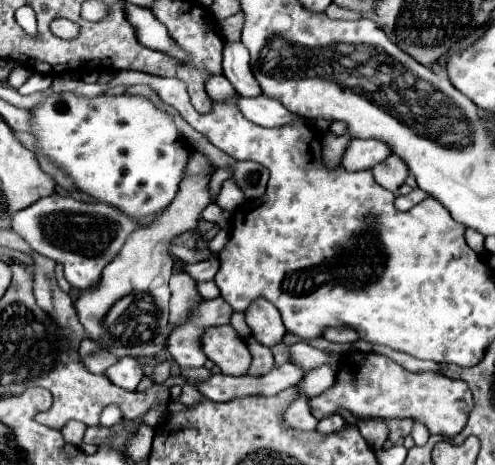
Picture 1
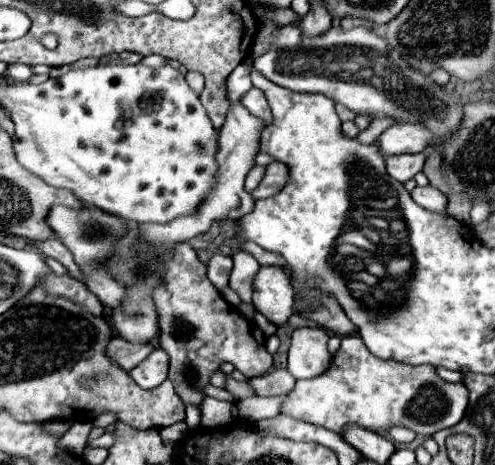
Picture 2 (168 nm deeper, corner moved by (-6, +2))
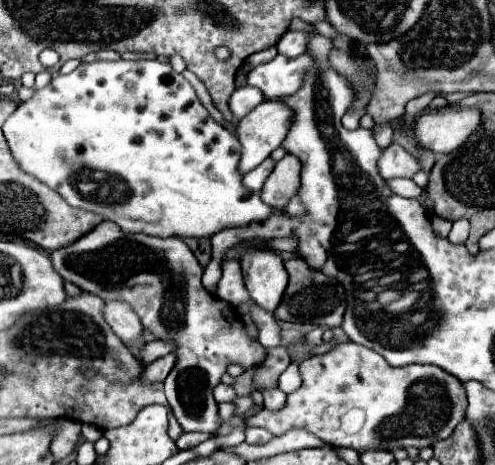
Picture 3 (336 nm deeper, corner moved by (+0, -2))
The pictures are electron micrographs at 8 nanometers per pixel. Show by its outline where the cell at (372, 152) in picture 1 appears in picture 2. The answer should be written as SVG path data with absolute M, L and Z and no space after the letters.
M393 124L389 126L377 140L377 148L381 156L395 156L395 154L417 154L427 148L431 142L431 132L421 124Z

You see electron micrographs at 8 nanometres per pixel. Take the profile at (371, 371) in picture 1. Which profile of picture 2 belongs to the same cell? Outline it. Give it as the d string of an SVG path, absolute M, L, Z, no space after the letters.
M345 336L331 366L317 378L297 380L281 412L333 432L341 432L345 424L357 422L373 432L387 430L389 424L399 424L421 436L433 436L443 428L455 426L465 416L467 404L467 388L461 382L445 382L433 366L409 366L377 358L359 336Z

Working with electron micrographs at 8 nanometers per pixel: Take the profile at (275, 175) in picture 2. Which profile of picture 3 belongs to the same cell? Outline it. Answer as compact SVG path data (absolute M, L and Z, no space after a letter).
M287 154L277 162L275 170L265 180L261 198L265 200L265 204L273 208L285 208L289 198L293 198L299 192L299 186L301 186L301 162L297 156Z

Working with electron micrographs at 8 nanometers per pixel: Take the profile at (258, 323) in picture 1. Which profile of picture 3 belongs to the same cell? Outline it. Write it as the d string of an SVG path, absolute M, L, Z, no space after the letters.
M245 246L241 270L249 296L257 302L257 306L273 312L287 288L283 258L269 246Z

